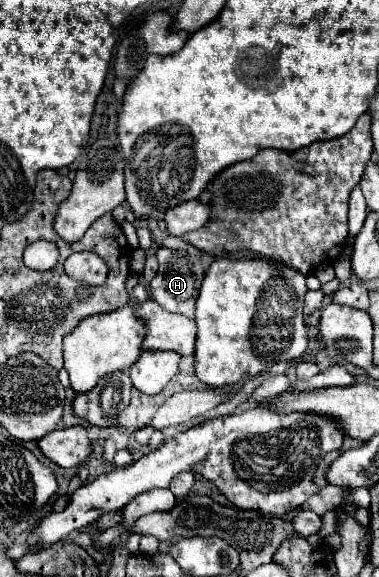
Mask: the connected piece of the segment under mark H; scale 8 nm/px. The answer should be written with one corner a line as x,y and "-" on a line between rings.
158,248
156,258
160,268
156,278
150,282
150,298
156,300
168,312
178,312
188,318
194,318
194,304
206,272
204,262
200,260
200,256
192,256
184,250
168,250
168,248

